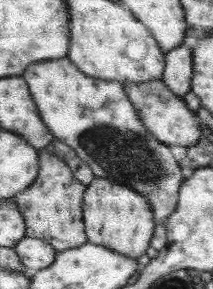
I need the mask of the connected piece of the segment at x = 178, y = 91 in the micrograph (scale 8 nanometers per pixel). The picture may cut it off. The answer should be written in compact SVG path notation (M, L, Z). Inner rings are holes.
M187 43L174 50L168 51L166 55L166 69L163 70L162 82L175 93L176 96L185 98L191 91L191 49Z

